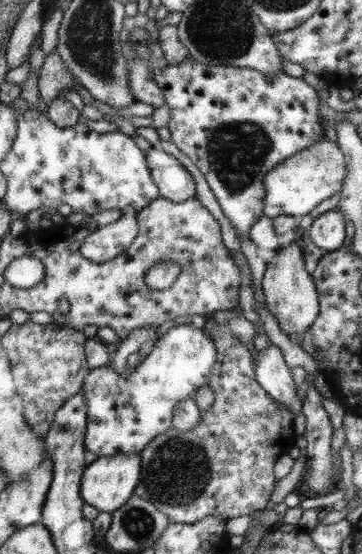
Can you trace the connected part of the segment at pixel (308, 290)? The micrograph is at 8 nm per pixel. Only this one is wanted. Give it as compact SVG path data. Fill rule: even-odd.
M298 241L291 242L286 248L277 248L274 258L266 264L261 288L266 310L276 318L280 330L288 336L288 340L299 345L301 339L306 336L307 328L315 321L319 302L312 278L304 267Z

